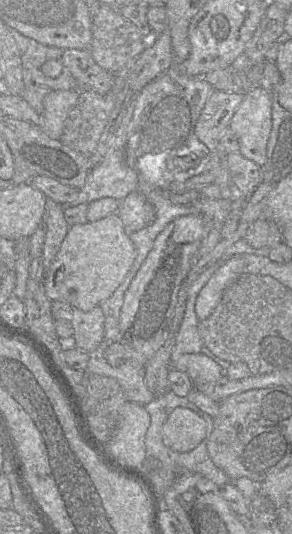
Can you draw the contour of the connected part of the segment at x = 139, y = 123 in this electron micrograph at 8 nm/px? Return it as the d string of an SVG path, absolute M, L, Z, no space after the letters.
M175 61L167 71L145 85L127 104L127 107L131 108L131 130L126 144L126 163L137 170L140 176L138 189L153 205L155 220L130 234L136 250L133 265L113 294L100 304L107 342L121 342L119 320L124 295L152 249L156 237L176 218L201 213L195 206L173 203L167 192L190 190L185 188L184 182L207 171L210 151L196 136L195 127L206 101L214 91L206 80L186 74L183 65Z

